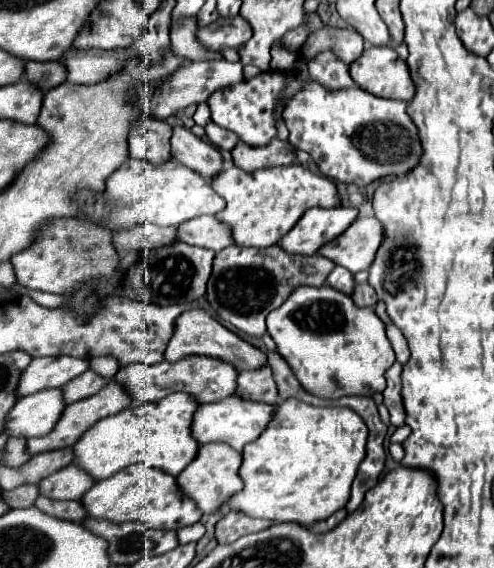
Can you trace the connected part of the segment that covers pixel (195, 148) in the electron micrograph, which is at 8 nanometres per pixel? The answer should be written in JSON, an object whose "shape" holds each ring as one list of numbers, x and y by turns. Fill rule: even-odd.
{"shape":[[173,127,171,137,171,155,175,161,199,171,205,179,211,181,211,175,219,175,223,169,223,157,217,147,195,137,185,127]]}

